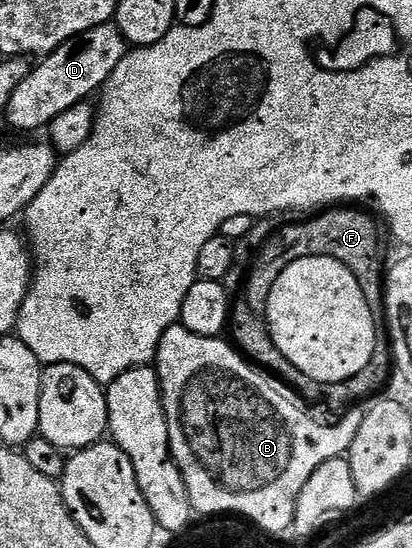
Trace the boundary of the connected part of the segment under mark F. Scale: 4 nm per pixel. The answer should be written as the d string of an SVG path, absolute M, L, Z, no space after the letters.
M334 206L329 210L319 211L311 220L303 224L290 224L282 228L262 249L250 268L250 277L246 280L244 300L255 309L261 309L272 294L272 286L276 286L276 278L292 266L292 262L300 262L300 258L332 258L348 270L352 270L352 278L360 282L360 290L364 290L364 298L375 318L386 315L386 293L384 291L384 264L382 268L382 236L378 233L378 224L358 206Z

